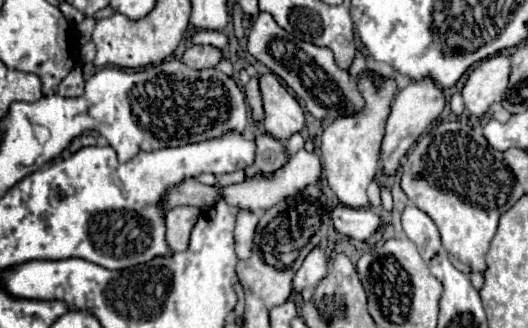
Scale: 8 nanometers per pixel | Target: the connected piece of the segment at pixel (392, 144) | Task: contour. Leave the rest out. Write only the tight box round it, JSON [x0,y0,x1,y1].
[380,76,444,174]

